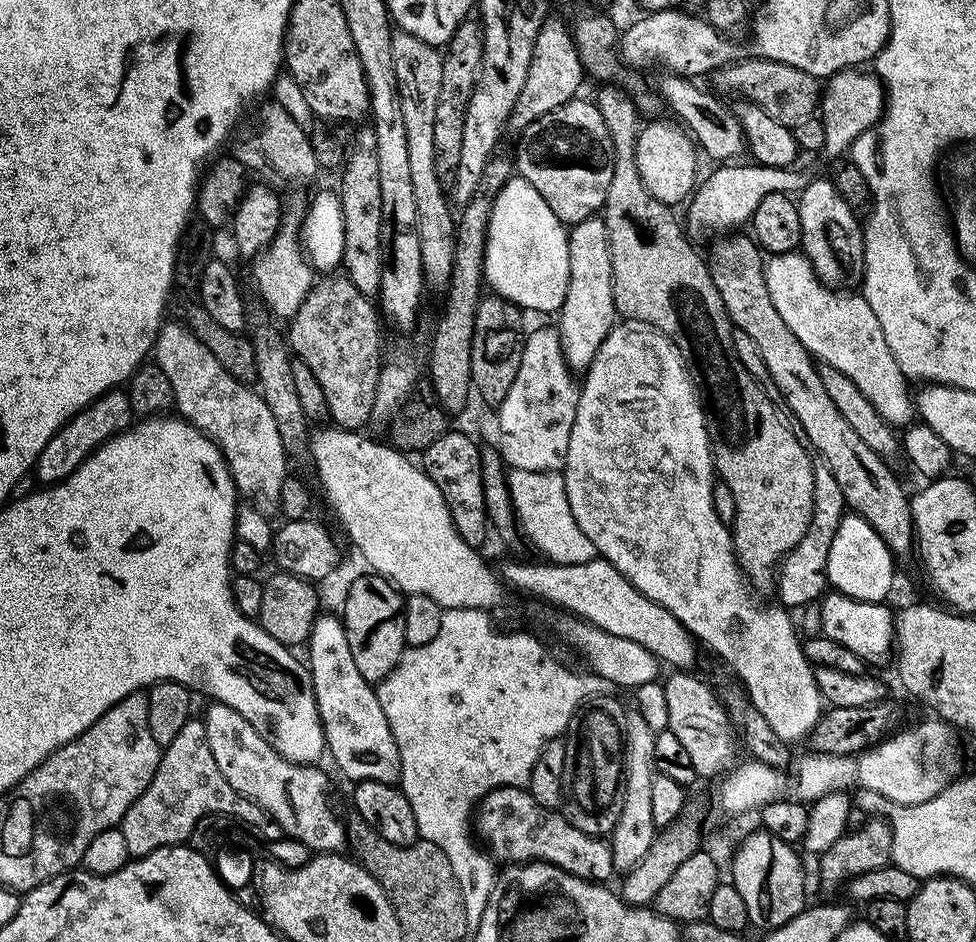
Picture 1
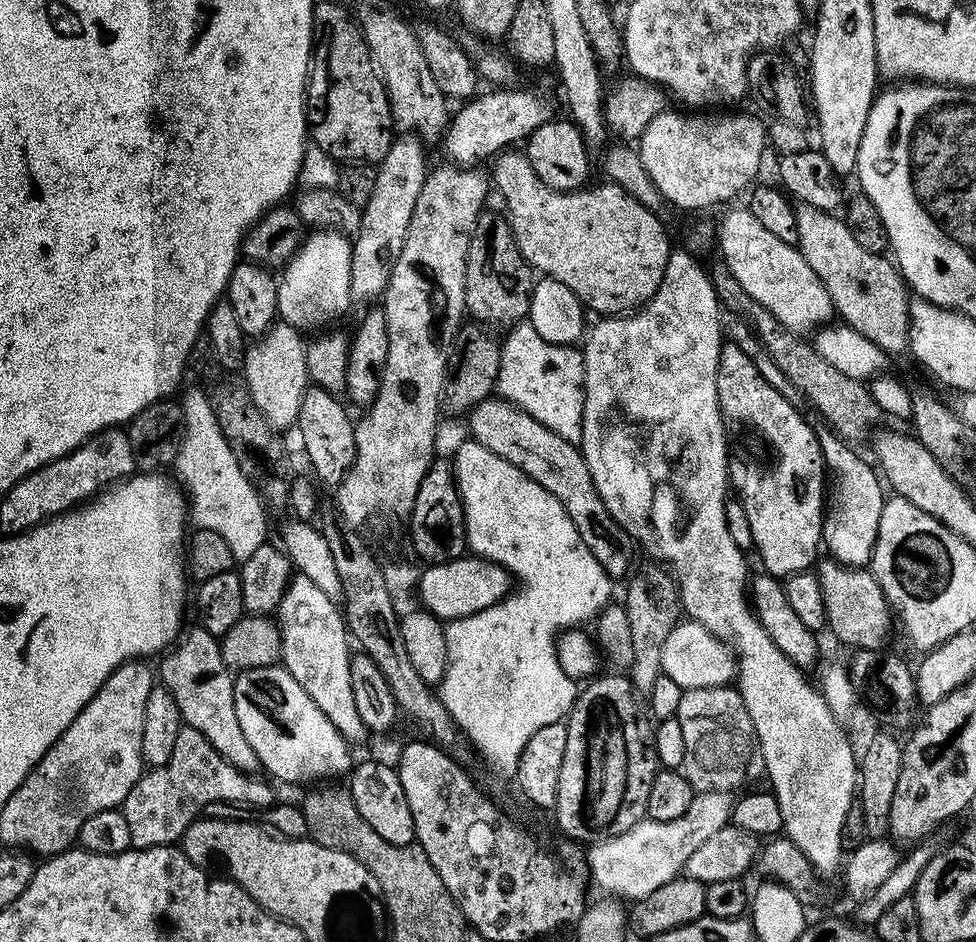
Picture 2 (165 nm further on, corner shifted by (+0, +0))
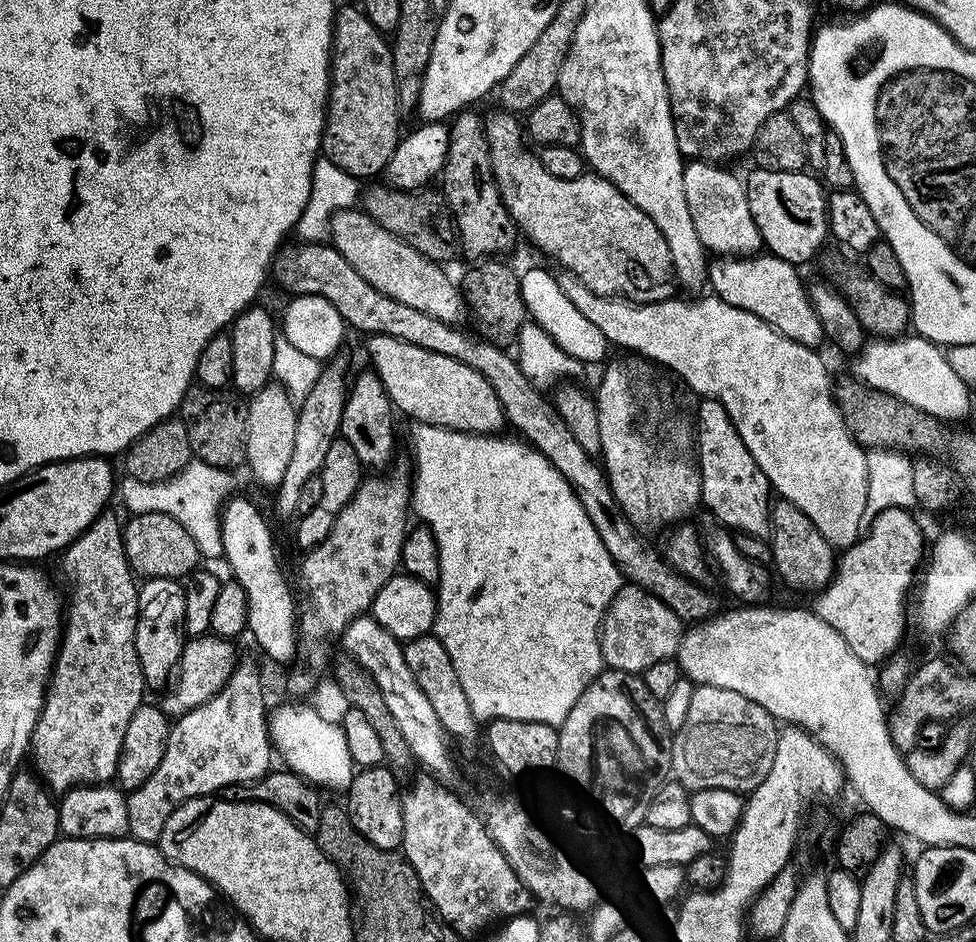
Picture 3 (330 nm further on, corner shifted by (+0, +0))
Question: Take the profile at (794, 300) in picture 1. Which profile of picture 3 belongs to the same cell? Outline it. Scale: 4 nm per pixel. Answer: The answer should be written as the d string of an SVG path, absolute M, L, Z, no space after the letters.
M692 162L684 169L684 193L690 208L690 218L694 220L694 230L698 230L698 238L705 249L712 254L723 254L728 258L748 258L759 253L762 248L760 231L750 214L748 190L743 179L723 172L723 167L712 162Z

